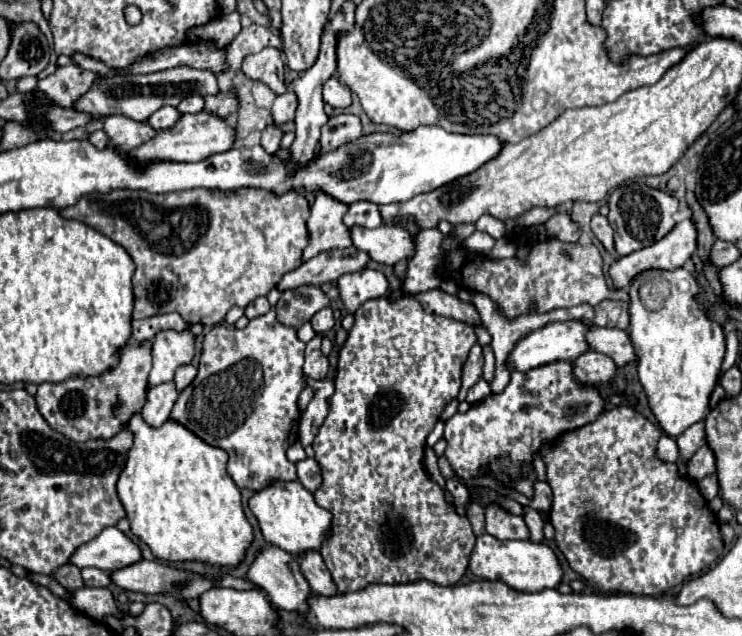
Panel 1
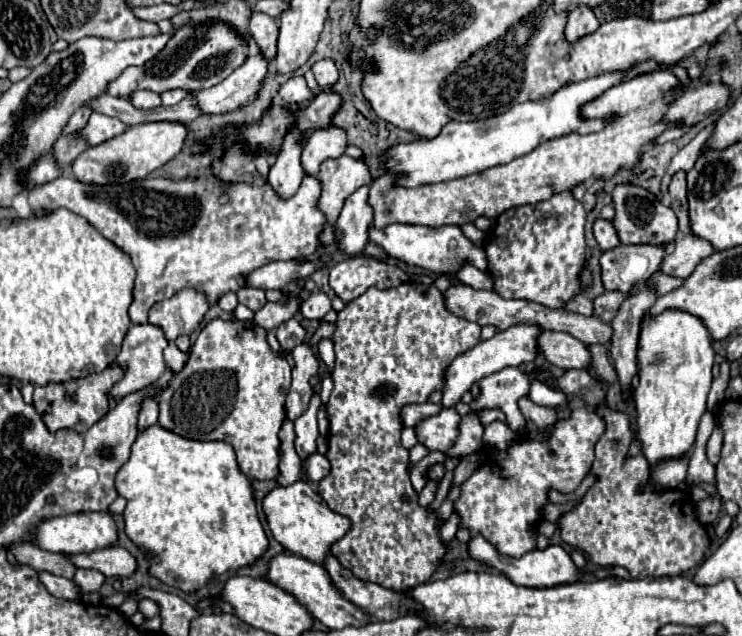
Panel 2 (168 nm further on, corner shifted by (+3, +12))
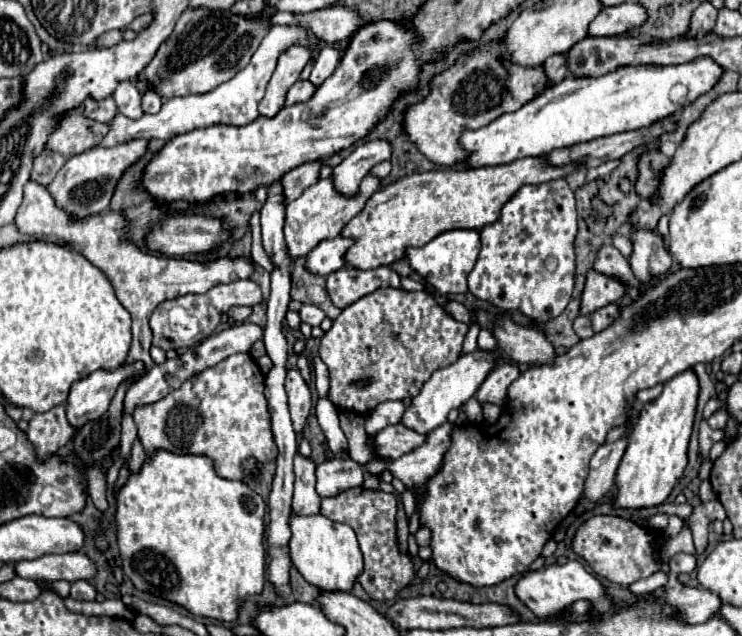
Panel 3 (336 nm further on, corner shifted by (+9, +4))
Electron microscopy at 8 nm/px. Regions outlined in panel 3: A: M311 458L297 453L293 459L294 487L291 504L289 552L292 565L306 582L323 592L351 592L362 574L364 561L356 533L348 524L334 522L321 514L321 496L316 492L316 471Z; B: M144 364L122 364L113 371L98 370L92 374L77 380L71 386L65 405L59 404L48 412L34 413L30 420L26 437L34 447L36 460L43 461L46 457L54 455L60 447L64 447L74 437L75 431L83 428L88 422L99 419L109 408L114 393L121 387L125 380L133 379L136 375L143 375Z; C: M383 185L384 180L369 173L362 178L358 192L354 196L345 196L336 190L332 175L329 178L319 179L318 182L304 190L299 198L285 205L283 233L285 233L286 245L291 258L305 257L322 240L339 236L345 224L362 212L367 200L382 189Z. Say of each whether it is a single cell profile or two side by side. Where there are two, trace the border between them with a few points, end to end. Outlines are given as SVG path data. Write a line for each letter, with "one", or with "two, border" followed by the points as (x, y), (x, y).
A: two, border (320, 513), (305, 515), (291, 515)
B: two, border (65, 405), (65, 418), (75, 430)
C: one

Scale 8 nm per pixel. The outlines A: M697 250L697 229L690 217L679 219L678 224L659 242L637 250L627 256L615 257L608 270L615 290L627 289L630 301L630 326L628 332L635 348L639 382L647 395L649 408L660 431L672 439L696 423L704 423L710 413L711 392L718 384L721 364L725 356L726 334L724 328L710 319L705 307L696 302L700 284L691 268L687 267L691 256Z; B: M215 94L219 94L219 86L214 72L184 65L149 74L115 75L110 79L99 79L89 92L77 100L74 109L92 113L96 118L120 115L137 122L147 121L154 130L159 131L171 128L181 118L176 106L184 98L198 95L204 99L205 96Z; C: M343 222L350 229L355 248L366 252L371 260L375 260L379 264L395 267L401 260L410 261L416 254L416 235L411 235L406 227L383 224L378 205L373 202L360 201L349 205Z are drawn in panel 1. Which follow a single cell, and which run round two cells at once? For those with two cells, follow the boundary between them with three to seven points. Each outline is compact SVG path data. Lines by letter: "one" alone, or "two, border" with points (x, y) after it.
A: two, border (686, 267), (681, 266), (671, 270), (655, 268), (642, 271), (630, 282), (628, 289)
B: two, border (175, 107), (173, 105), (162, 105), (145, 120)
C: two, border (381, 222), (376, 227), (354, 226), (350, 229)

